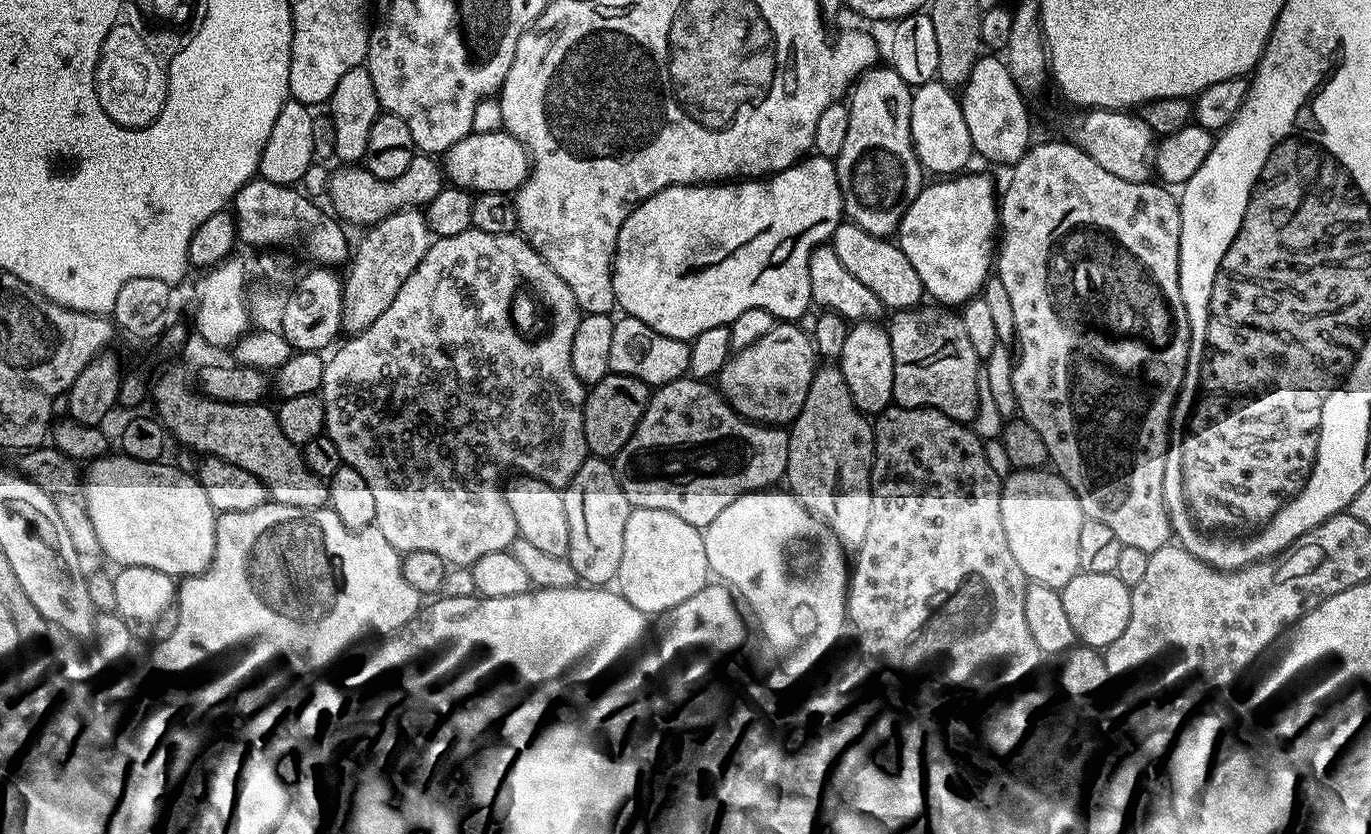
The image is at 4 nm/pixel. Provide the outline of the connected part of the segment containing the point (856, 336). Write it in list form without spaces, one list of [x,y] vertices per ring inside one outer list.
[[[868,320],[862,321],[861,324],[853,323],[846,334],[846,340],[842,342],[842,354],[838,361],[838,367],[842,378],[846,378],[846,386],[861,412],[865,414],[879,414],[893,403],[894,354],[890,350],[888,329],[883,323],[871,324]]]

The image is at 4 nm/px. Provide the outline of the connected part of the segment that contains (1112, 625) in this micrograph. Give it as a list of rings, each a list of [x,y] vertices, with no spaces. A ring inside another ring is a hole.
[[[1079,571],[1064,588],[1059,589],[1059,593],[1066,622],[1081,645],[1103,650],[1126,628],[1130,616],[1130,589],[1122,586],[1113,572],[1090,574]]]

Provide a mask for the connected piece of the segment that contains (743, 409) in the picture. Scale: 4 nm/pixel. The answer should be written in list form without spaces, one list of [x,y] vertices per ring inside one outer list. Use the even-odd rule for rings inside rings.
[[[780,322],[775,328],[770,330],[770,334],[765,334],[763,338],[758,338],[754,346],[746,346],[733,351],[719,370],[718,381],[720,388],[718,392],[726,401],[733,412],[765,426],[788,426],[796,419],[802,410],[802,402],[806,398],[806,390],[812,381],[814,363],[814,345],[812,337],[807,331],[800,329],[801,325],[796,322]]]

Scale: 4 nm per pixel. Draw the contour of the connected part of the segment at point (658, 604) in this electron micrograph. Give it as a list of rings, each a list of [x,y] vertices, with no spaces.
[[[629,507],[627,511],[620,525],[615,591],[642,614],[663,614],[704,587],[704,541],[693,524],[670,514],[670,510]]]

